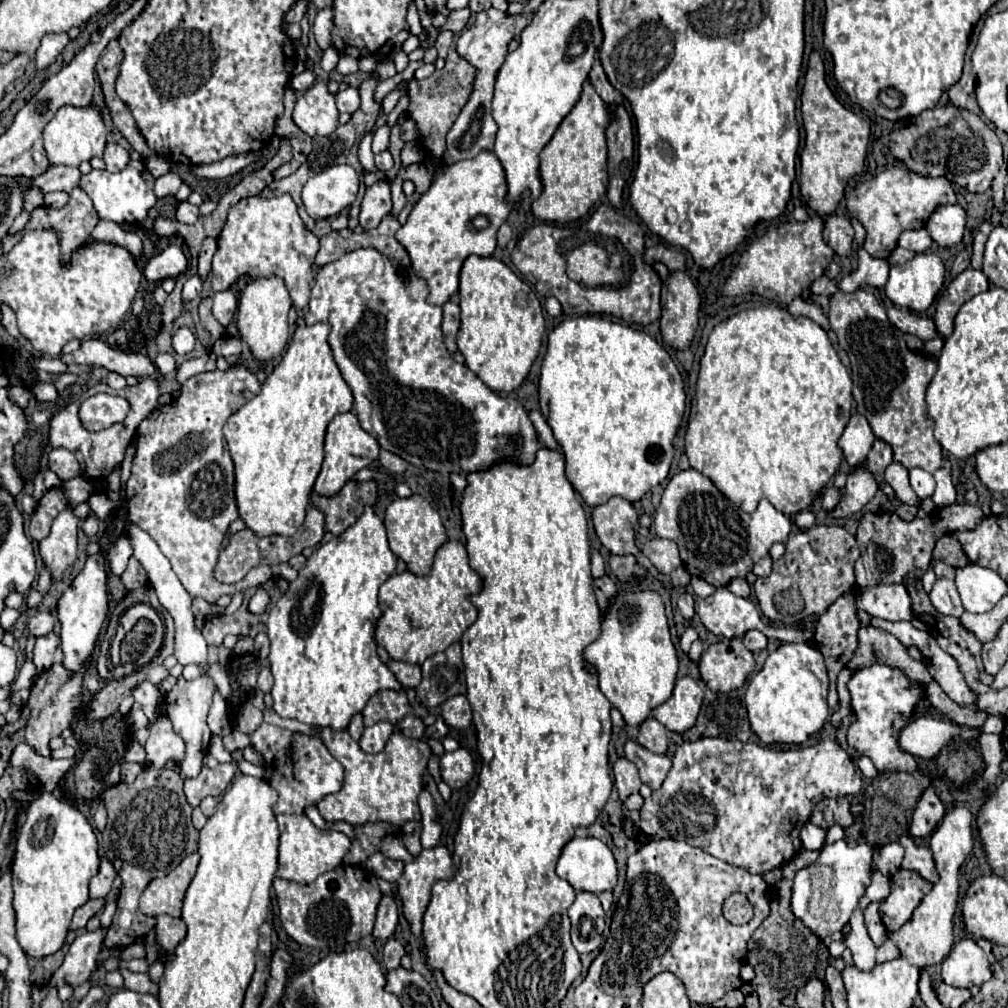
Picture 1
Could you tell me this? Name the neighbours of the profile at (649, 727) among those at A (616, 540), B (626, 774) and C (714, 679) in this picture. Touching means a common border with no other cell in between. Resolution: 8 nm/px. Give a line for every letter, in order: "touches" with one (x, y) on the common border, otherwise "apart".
A: apart
B: apart
C: apart

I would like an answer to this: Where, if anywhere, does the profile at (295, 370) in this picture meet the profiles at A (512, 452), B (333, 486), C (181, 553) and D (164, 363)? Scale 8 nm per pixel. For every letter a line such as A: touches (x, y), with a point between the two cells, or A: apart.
A: touches (334, 359)
B: touches (324, 444)
C: touches (230, 452)
D: apart

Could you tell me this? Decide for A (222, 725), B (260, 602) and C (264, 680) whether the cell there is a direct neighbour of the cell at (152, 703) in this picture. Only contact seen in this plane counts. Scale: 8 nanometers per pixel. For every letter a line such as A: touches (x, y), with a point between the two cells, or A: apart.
A: apart
B: apart
C: apart

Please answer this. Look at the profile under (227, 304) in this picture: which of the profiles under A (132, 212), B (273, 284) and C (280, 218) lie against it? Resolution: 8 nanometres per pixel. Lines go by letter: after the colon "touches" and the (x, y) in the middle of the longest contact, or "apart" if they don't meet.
A: apart
B: touches (236, 308)
C: touches (223, 289)

